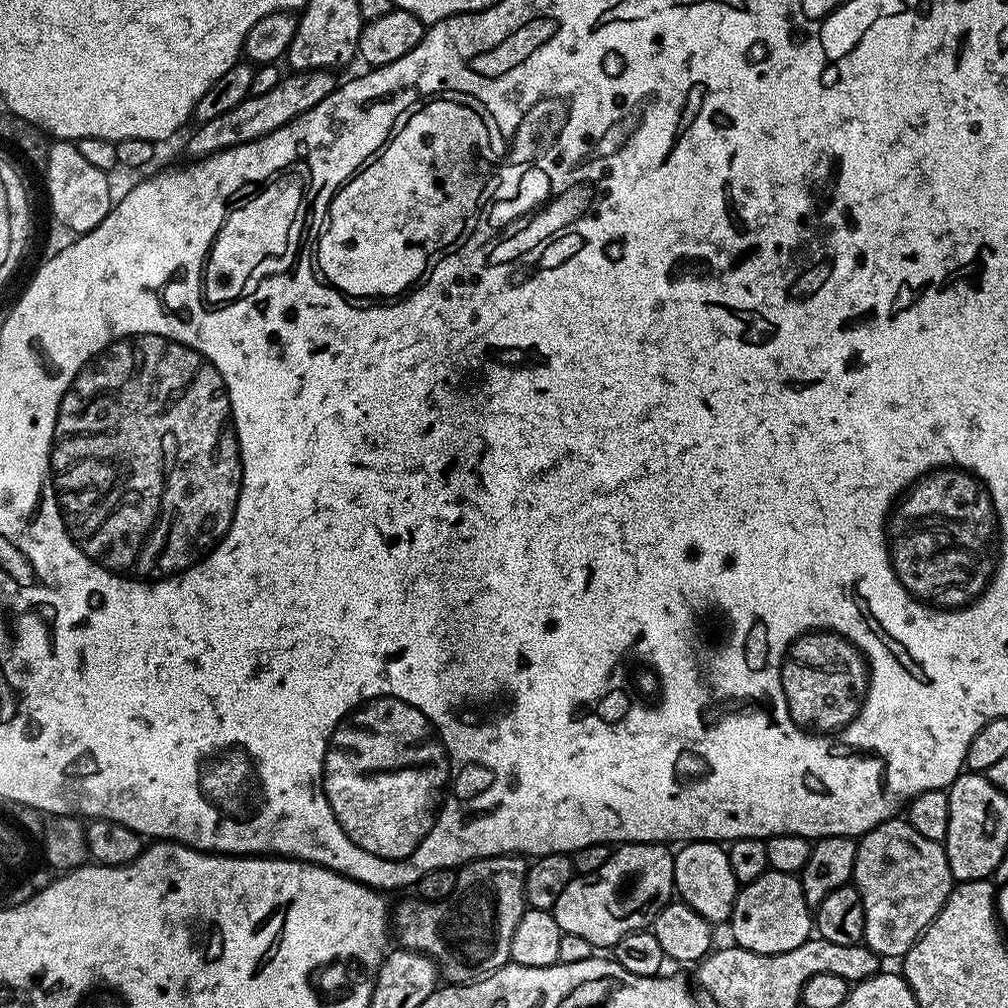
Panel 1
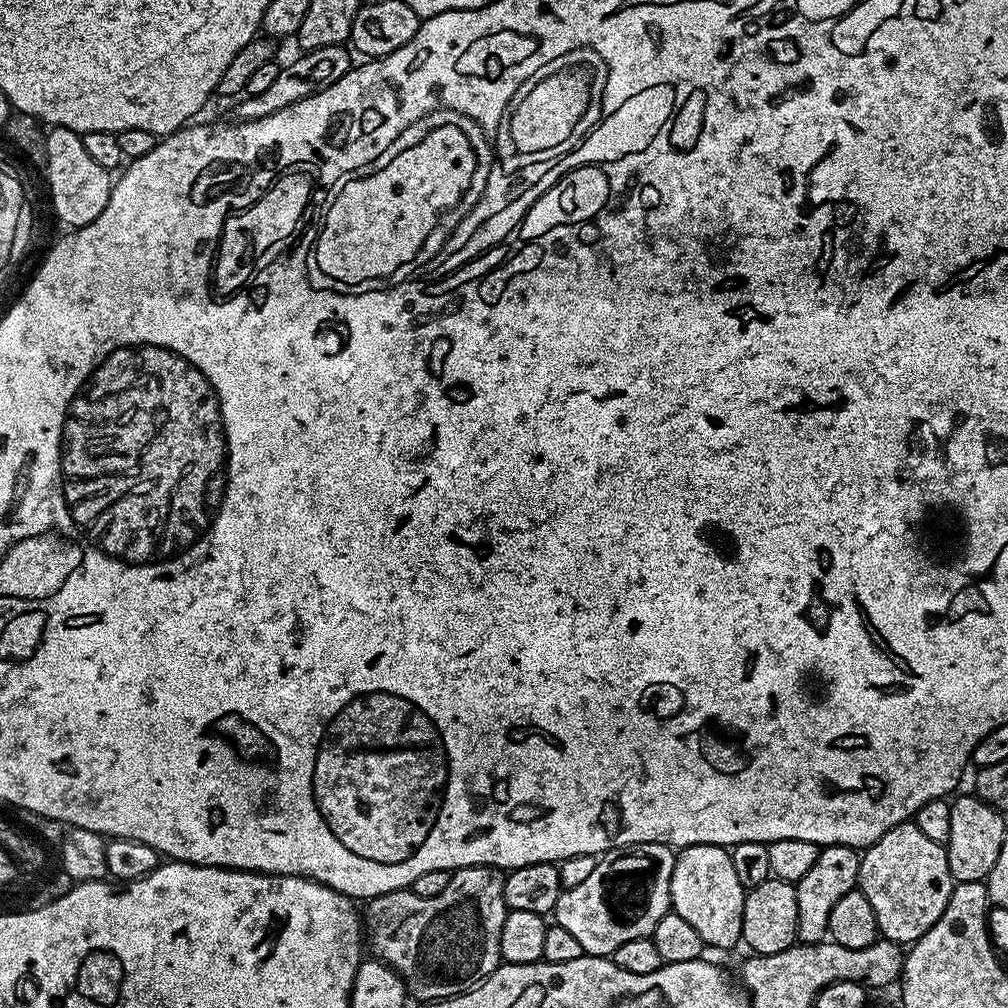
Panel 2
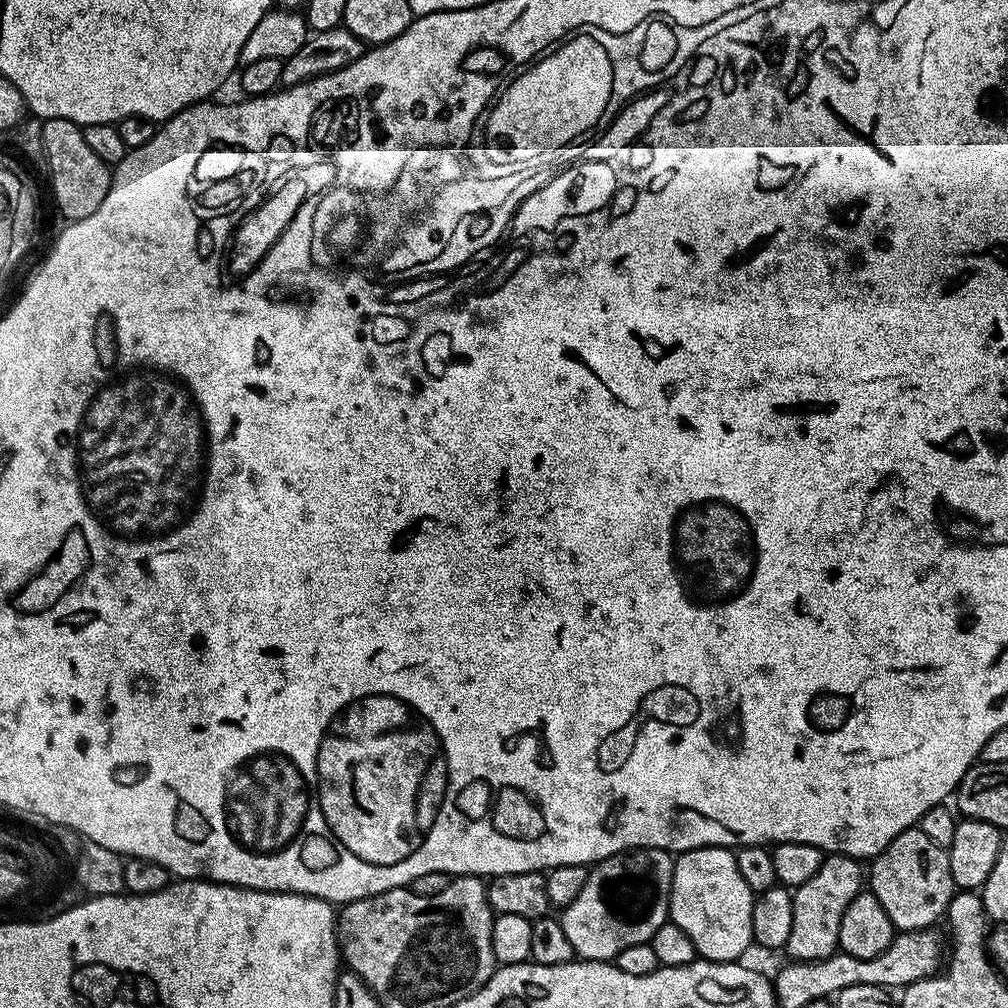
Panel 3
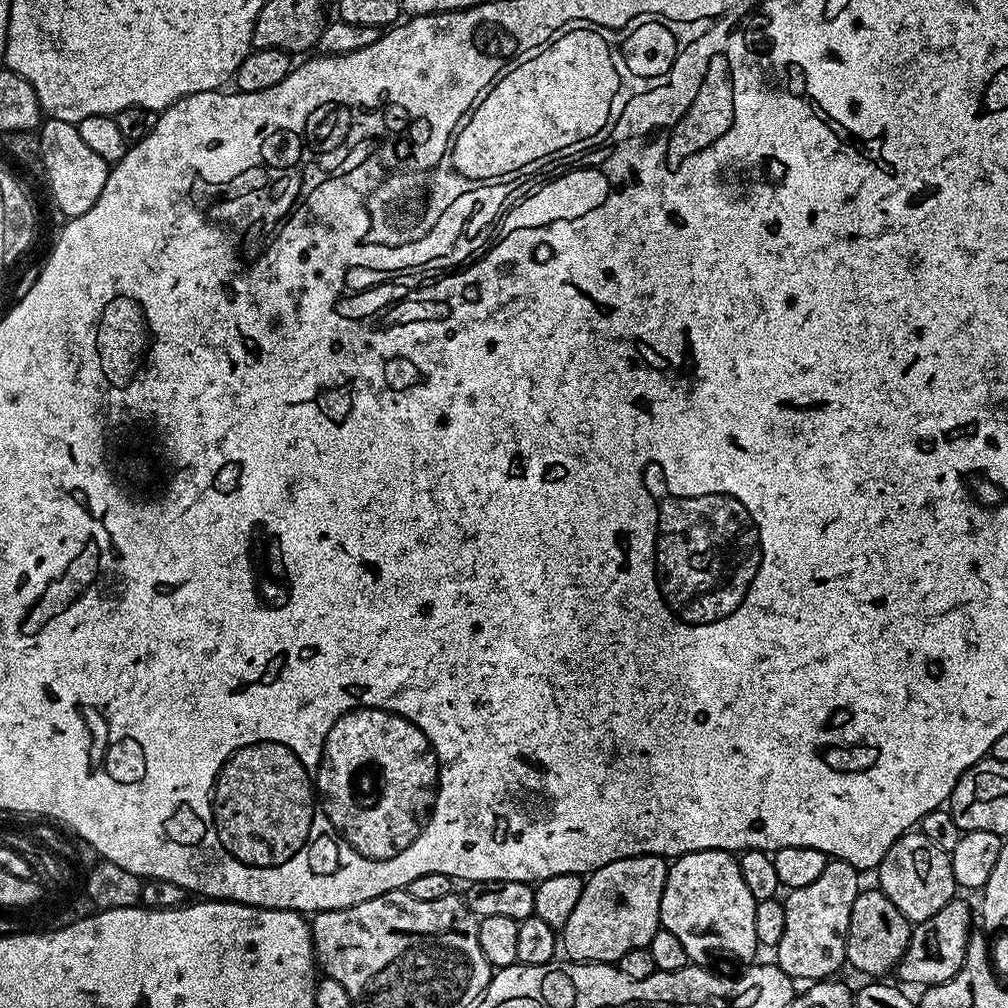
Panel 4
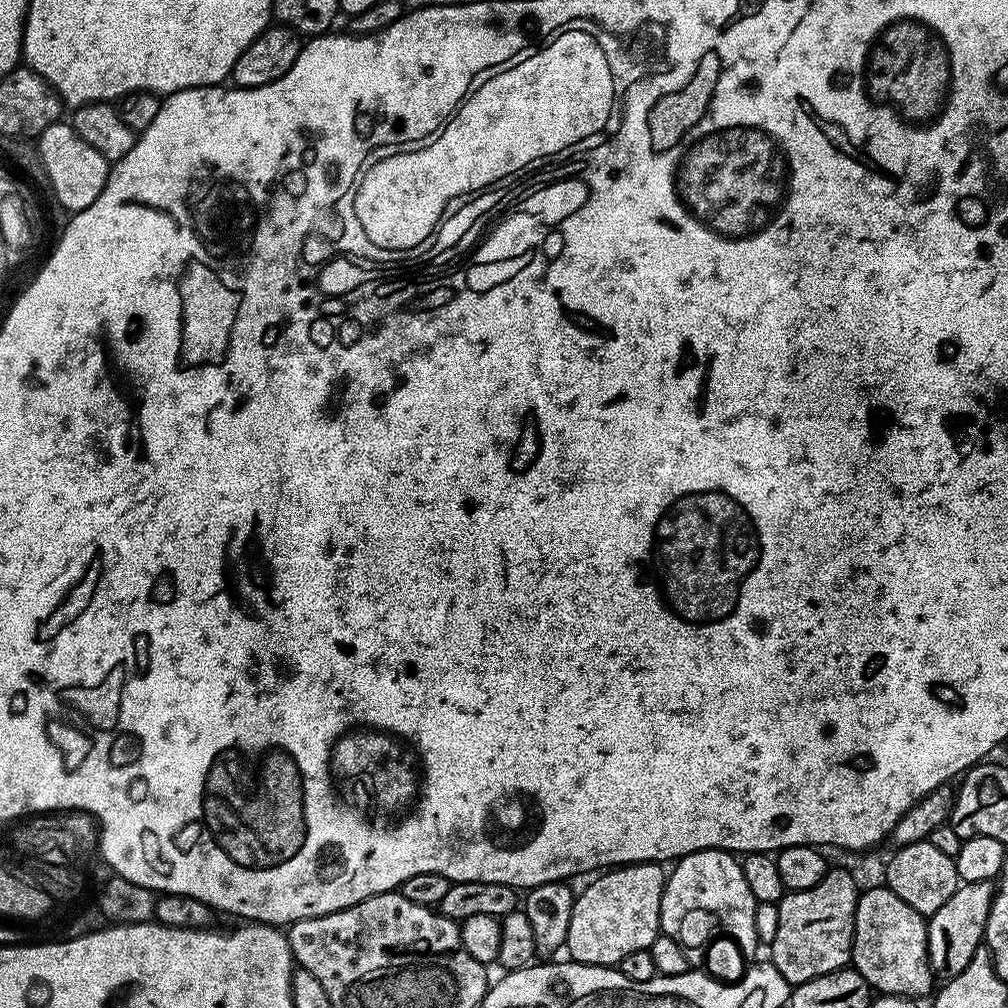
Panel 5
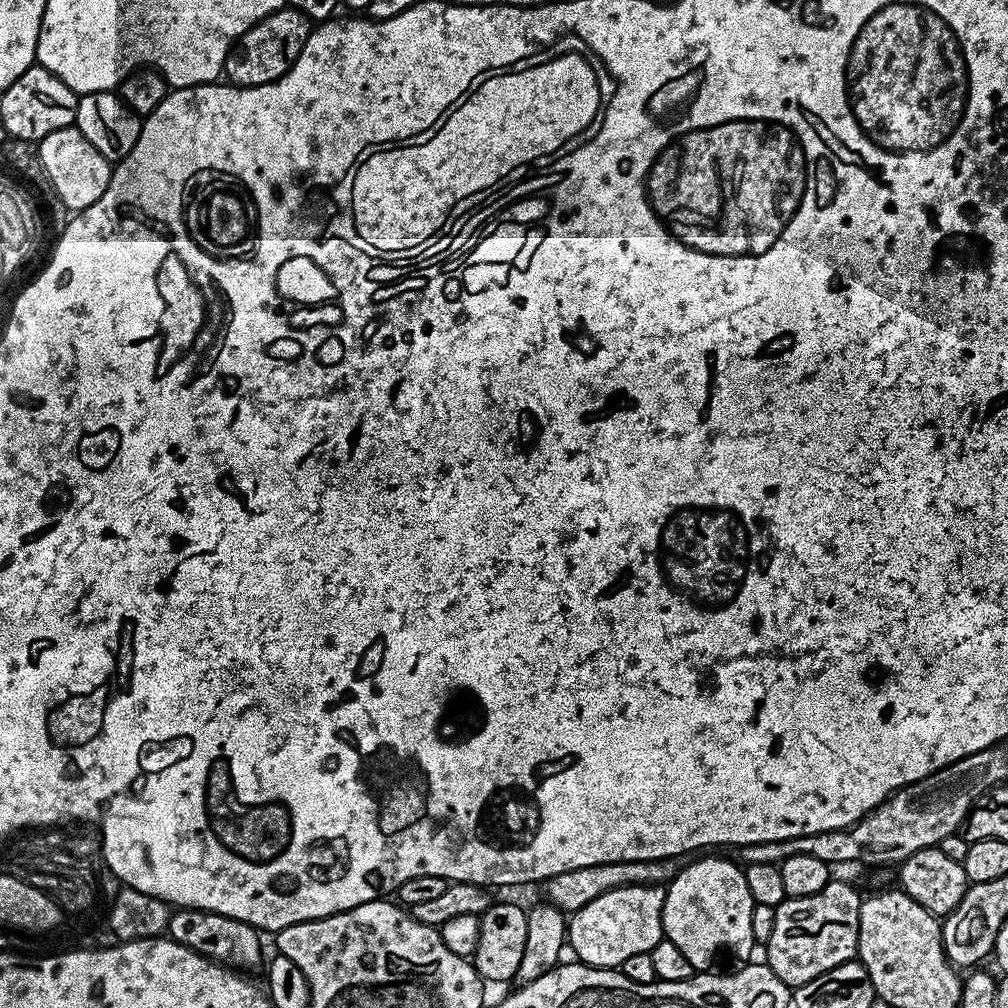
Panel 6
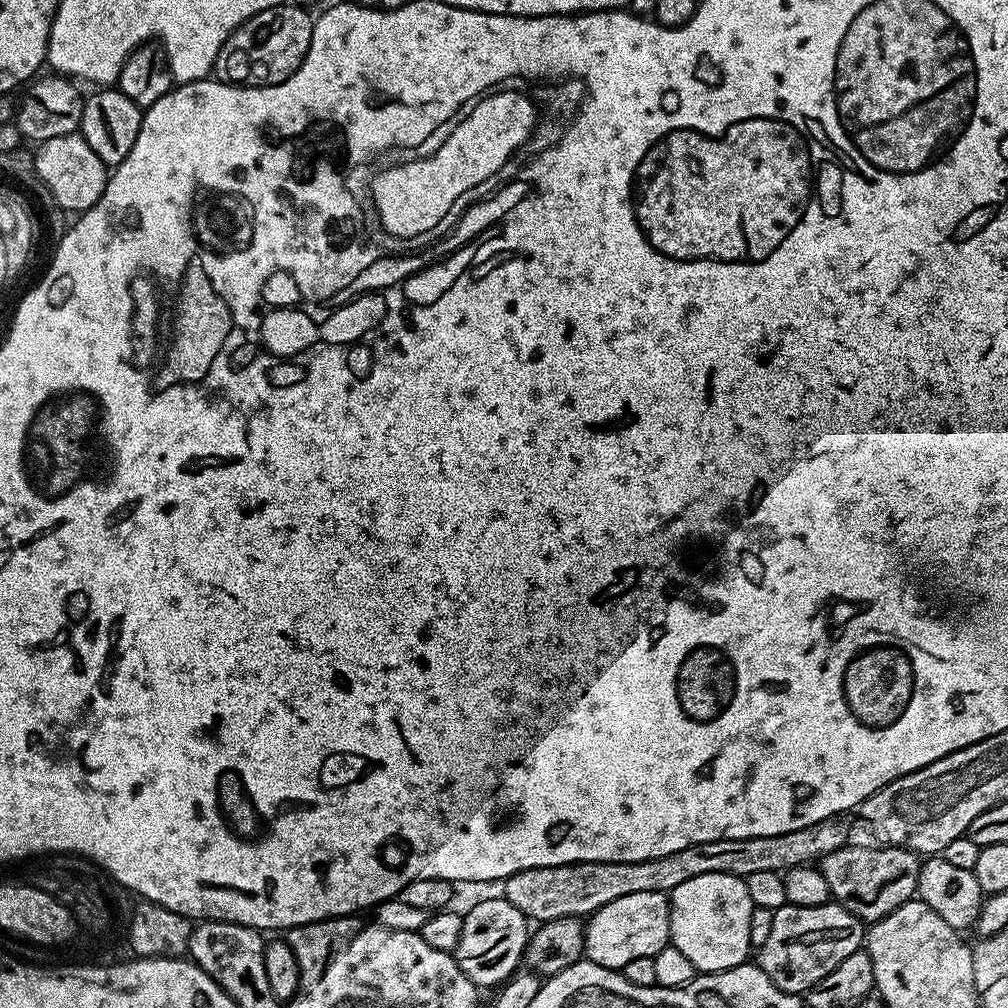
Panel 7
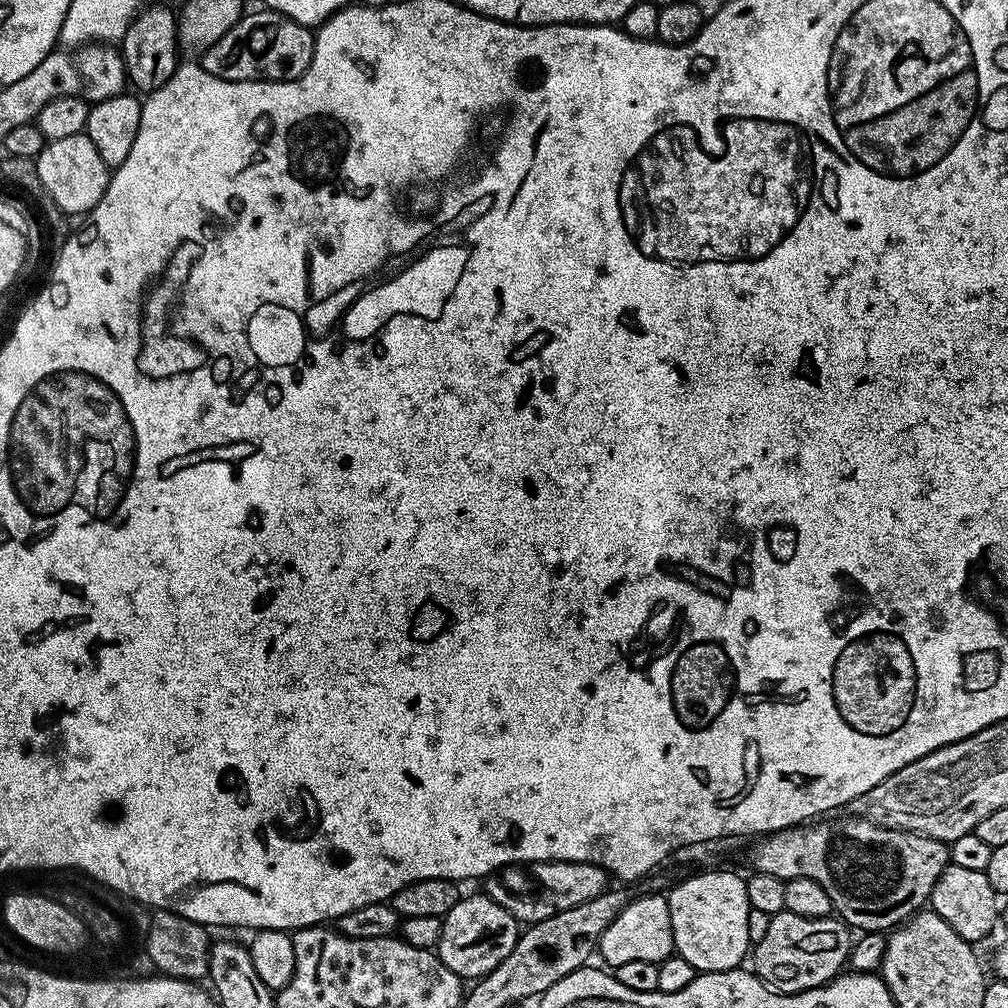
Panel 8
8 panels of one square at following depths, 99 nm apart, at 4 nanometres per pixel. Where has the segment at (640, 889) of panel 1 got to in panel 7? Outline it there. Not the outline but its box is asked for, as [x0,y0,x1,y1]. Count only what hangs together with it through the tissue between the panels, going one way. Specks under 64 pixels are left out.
[583,892,670,970]

